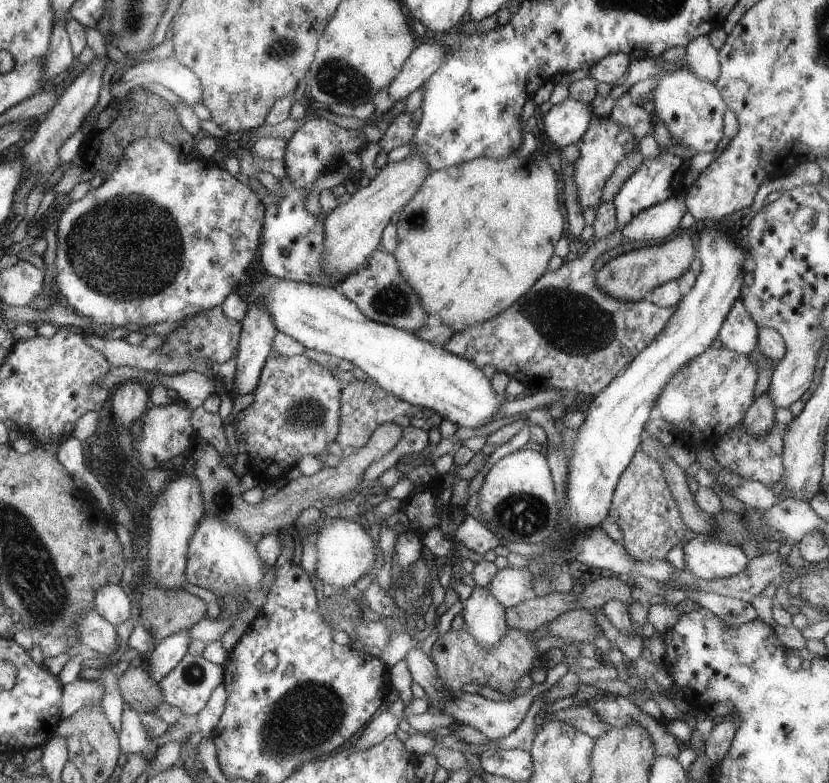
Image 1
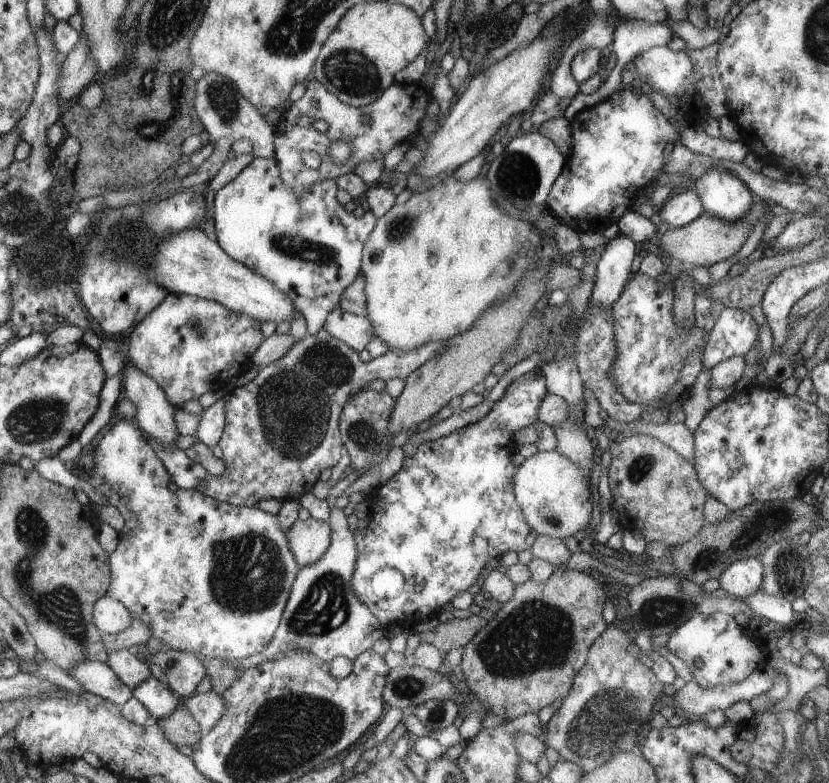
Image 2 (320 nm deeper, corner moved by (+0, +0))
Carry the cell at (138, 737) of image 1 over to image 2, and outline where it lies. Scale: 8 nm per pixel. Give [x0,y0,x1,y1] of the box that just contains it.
[68,660,133,707]

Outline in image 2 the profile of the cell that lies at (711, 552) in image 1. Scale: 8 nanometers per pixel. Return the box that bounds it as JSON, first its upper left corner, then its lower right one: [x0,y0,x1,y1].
[718,557,763,599]

